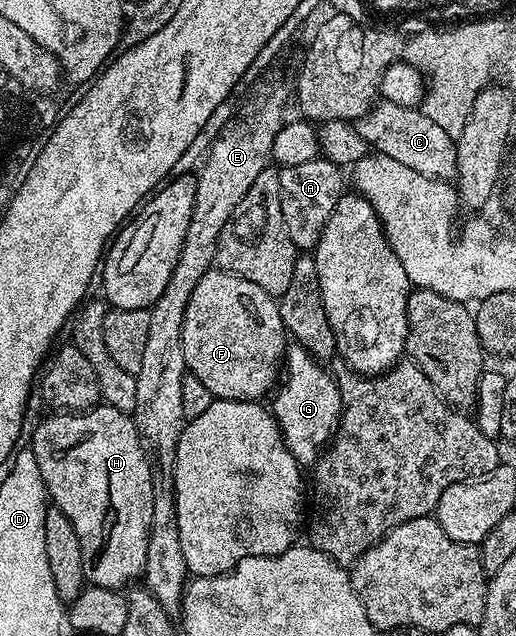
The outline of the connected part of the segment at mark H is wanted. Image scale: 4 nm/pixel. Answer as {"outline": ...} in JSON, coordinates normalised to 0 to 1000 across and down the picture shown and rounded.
{"outline":[[[200,634],[188,637],[182,643],[159,649],[109,646],[93,654],[101,656],[89,657],[64,678],[62,695],[58,695],[66,722],[74,722],[74,741],[81,741],[85,767],[93,770],[99,792],[110,794],[120,803],[120,810],[128,810],[128,816],[136,816],[136,822],[143,822],[143,836],[151,840],[151,854],[159,860],[165,915],[171,920],[188,920],[200,926],[238,928],[242,923],[254,921],[279,899],[283,866],[287,865],[287,830],[291,829],[291,813],[295,810],[295,799],[298,797],[298,766],[295,764],[298,731],[291,723],[289,714],[283,711],[281,701],[275,698],[271,682],[264,678],[264,664],[250,651],[229,646],[221,640]]]}

